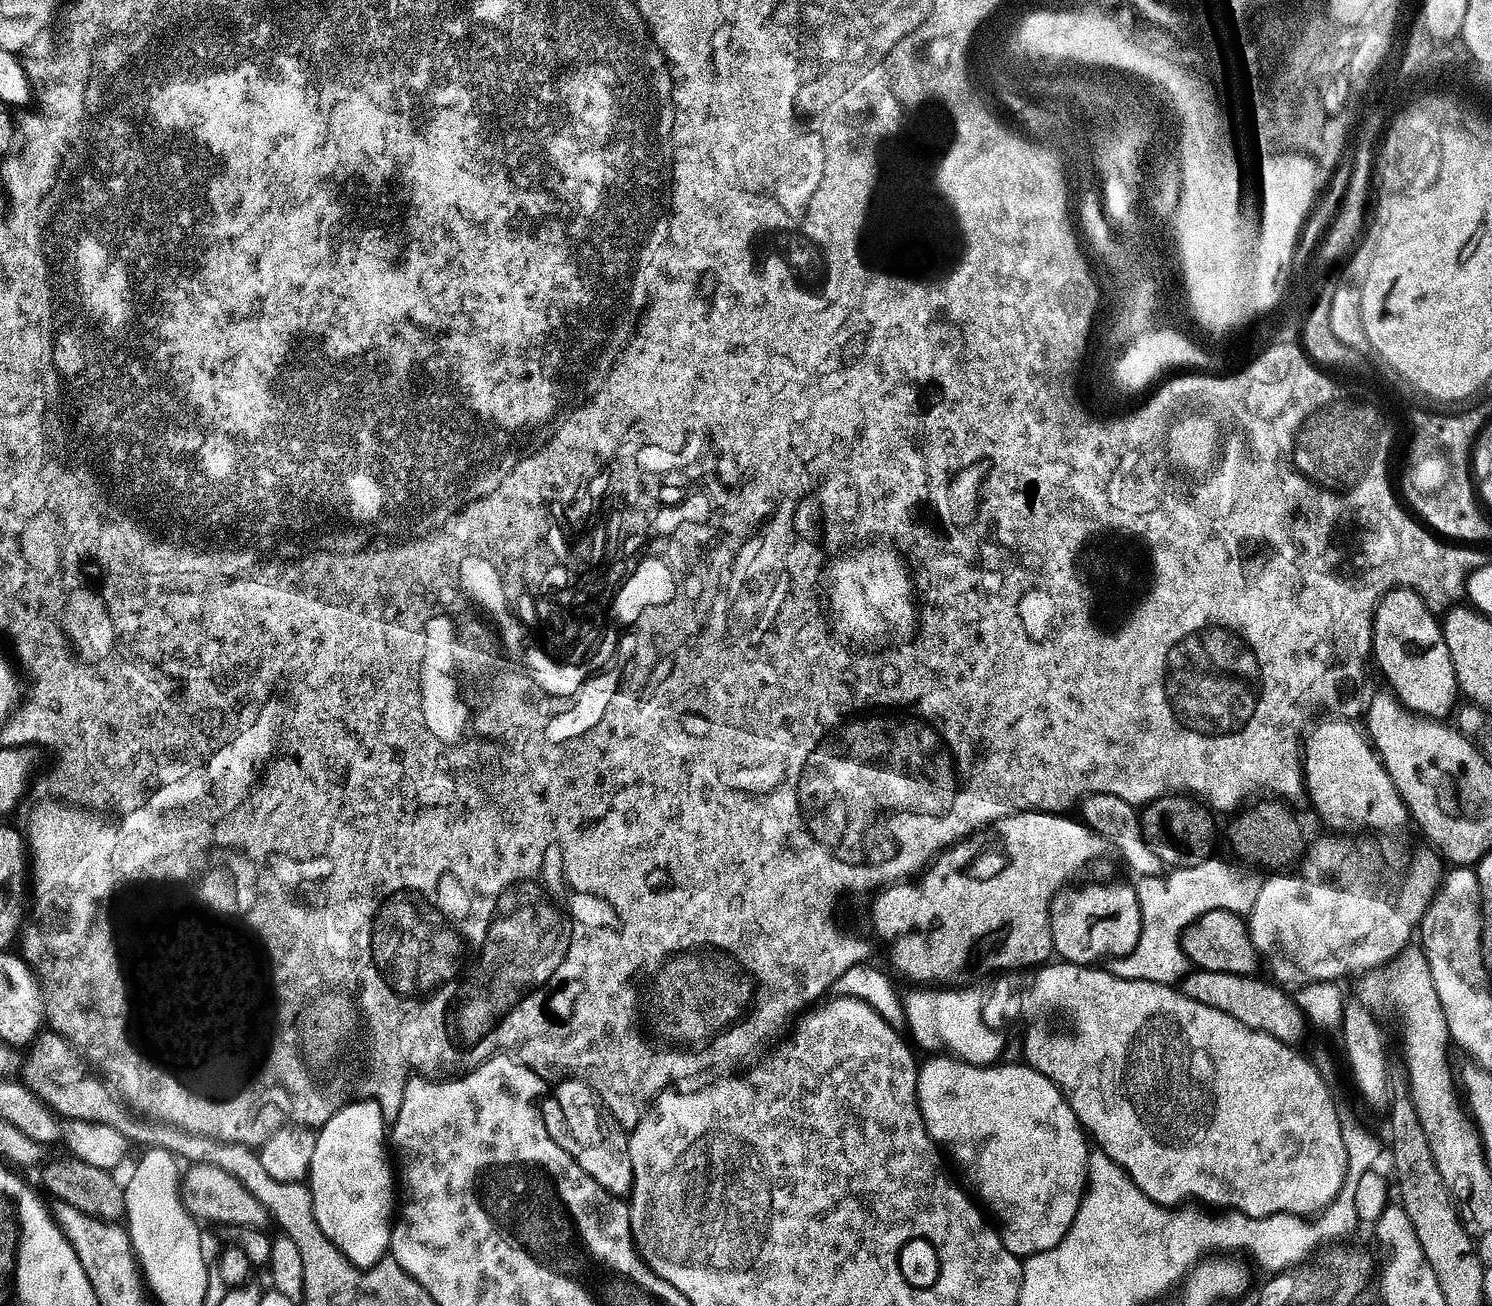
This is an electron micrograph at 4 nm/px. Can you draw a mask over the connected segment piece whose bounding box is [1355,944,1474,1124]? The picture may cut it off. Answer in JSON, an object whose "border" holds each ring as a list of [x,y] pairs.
{"border":[[[1411,945],[1396,960],[1398,970],[1390,971],[1389,967],[1373,969],[1357,979],[1357,1001],[1376,1016],[1382,1013],[1397,1011],[1404,1022],[1404,1058],[1406,1073],[1412,1092],[1436,1092],[1428,1104],[1415,1103],[1420,1124],[1473,1124],[1461,1102],[1458,1086],[1454,1084],[1454,1076],[1450,1066],[1449,1050],[1452,1039],[1447,1026],[1447,1018],[1434,986],[1430,973],[1428,956],[1423,947]]]}

